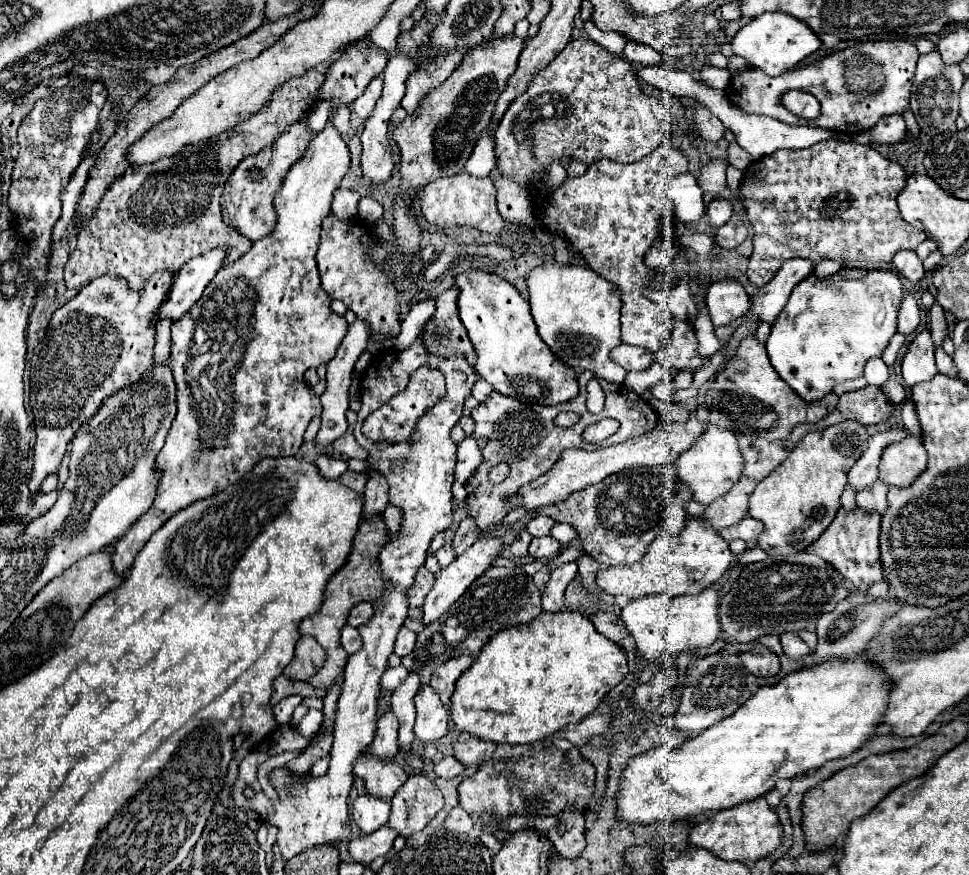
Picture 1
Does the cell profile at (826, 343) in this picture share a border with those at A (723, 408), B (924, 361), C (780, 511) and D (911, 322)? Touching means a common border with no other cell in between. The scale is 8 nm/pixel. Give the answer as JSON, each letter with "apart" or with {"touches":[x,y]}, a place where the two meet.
{"A":{"touches":[788,383]},"B":"apart","C":"apart","D":{"touches":[898,311]}}

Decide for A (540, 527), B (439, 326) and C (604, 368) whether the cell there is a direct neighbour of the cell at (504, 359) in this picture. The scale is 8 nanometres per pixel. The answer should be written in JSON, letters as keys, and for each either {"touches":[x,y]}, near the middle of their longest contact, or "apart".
{"A":"apart","B":{"touches":[461,319]},"C":{"touches":[544,341]}}

